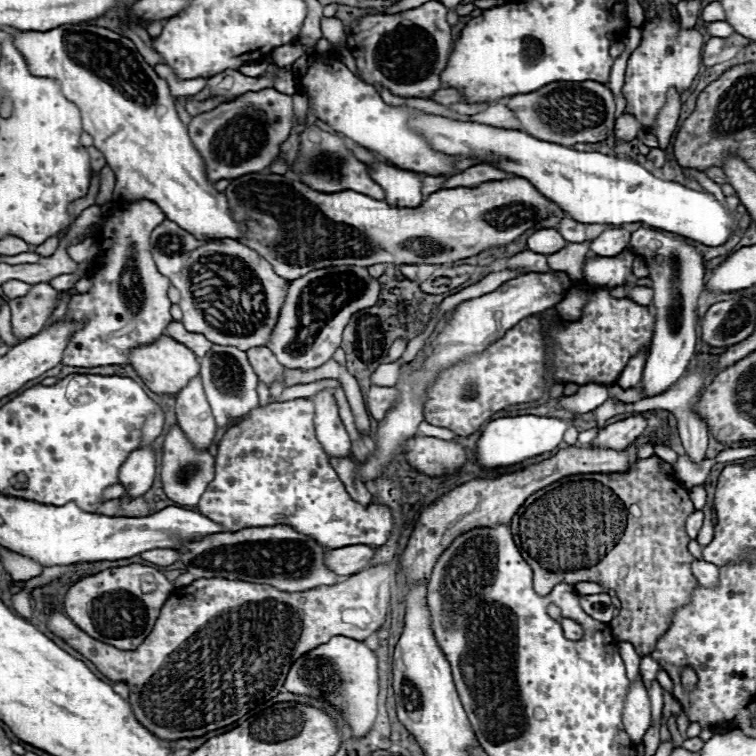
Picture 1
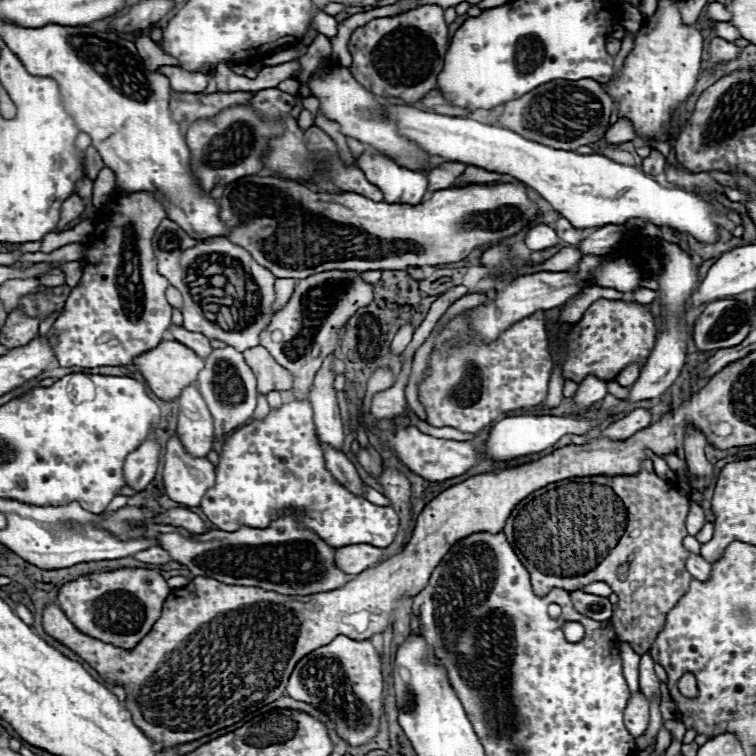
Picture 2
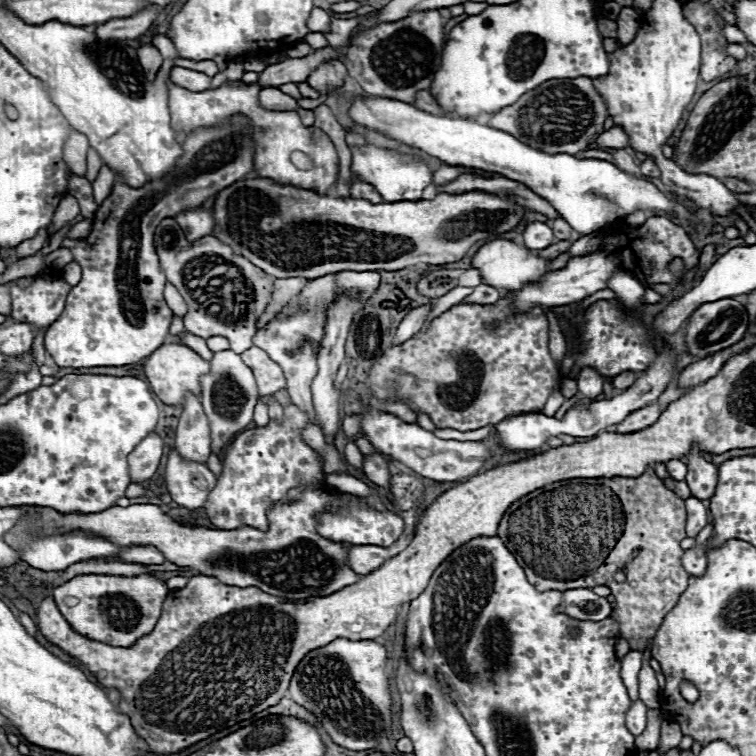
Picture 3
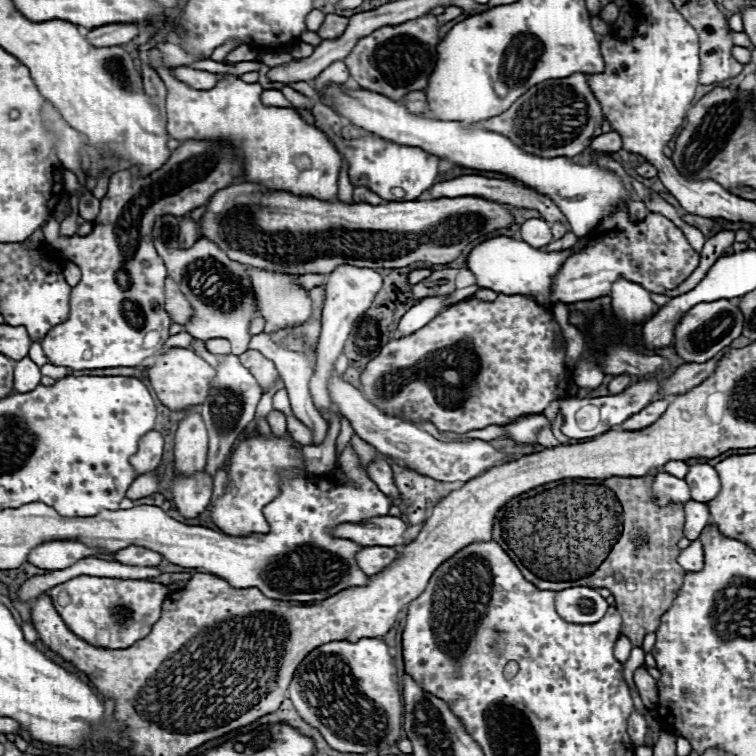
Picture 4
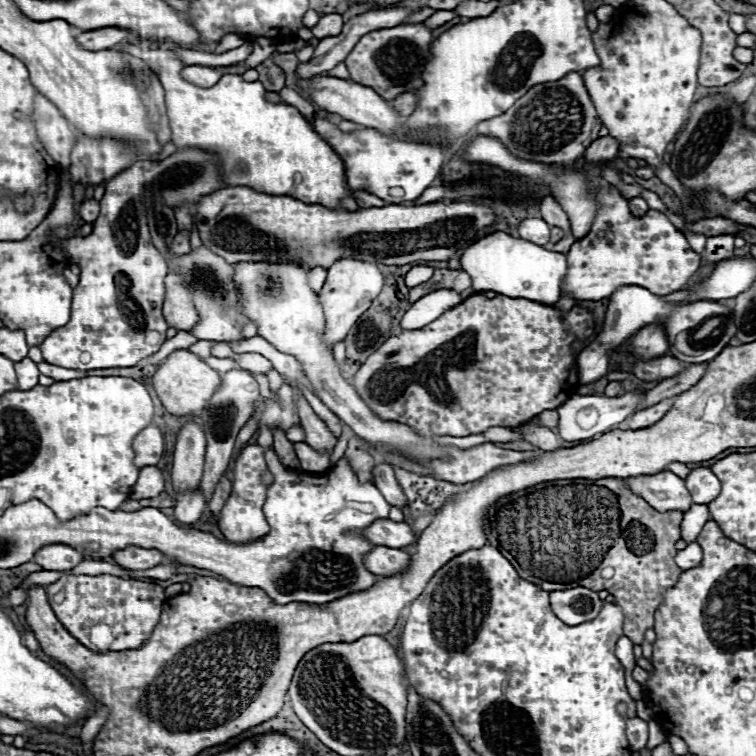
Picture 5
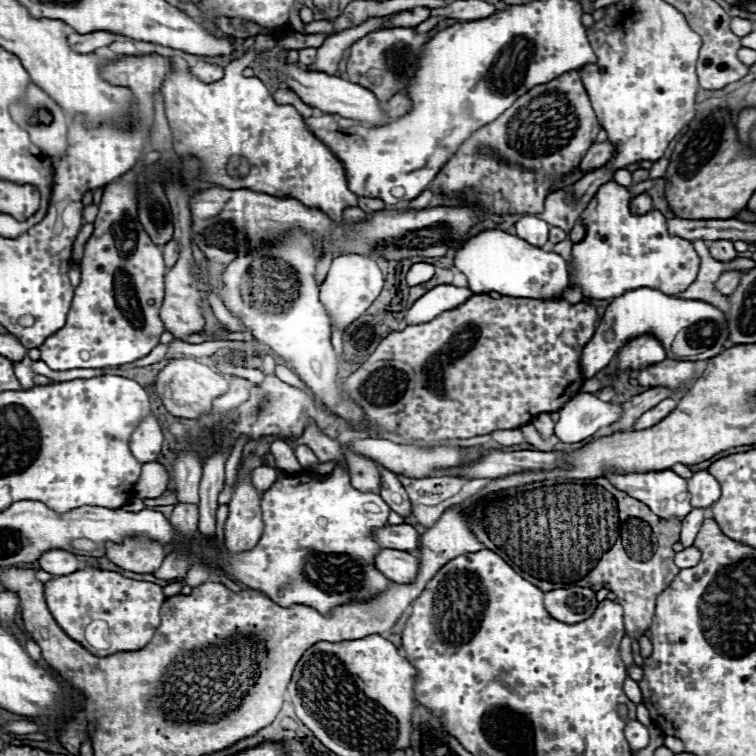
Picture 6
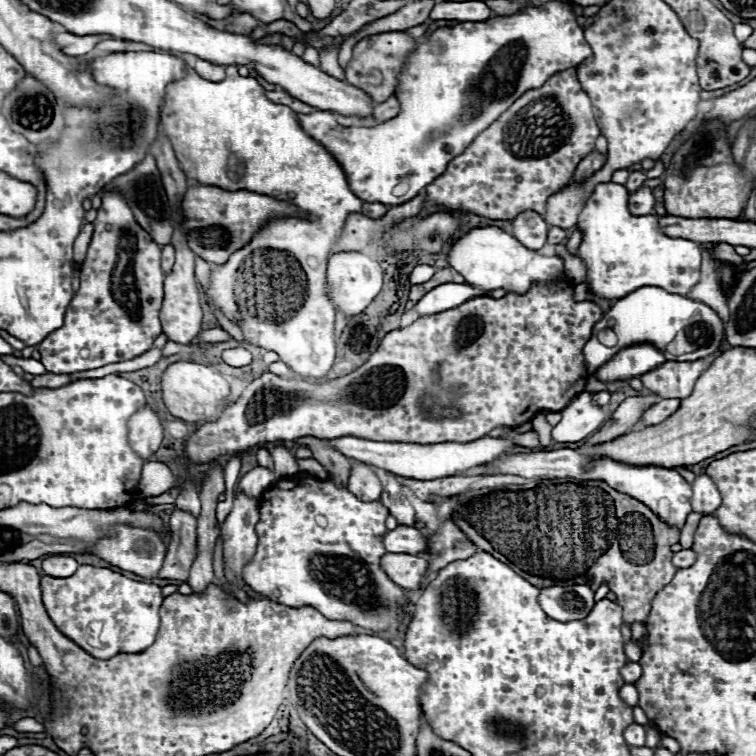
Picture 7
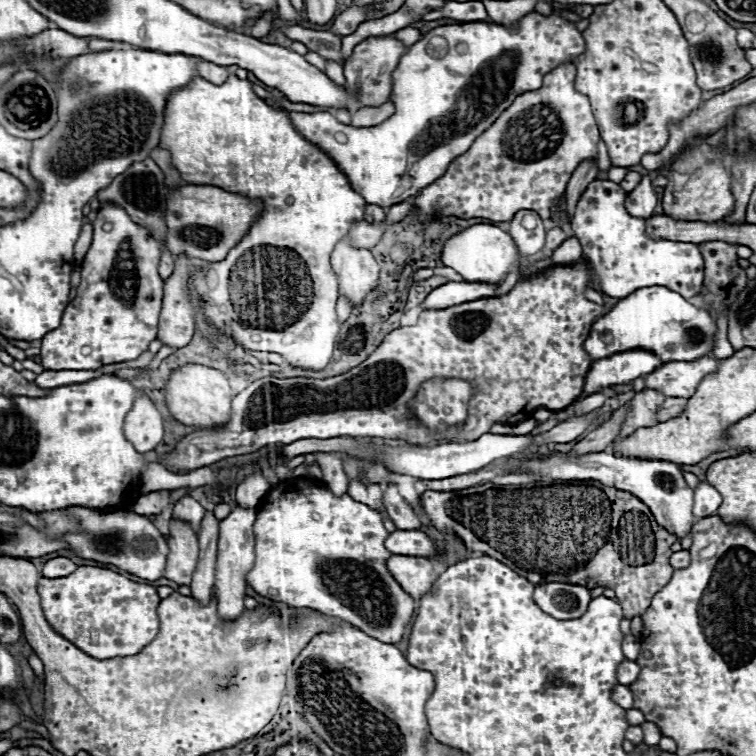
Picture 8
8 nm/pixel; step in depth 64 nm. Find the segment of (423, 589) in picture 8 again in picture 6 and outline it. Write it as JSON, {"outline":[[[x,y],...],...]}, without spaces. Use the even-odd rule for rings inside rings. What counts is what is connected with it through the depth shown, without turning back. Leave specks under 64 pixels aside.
{"outline":[[[382,548],[382,550],[374,556],[374,568],[376,568],[378,572],[382,572],[382,574],[384,574],[388,580],[392,580],[392,582],[408,584],[408,582],[412,582],[414,576],[416,576],[418,558],[412,556],[410,552]]]}

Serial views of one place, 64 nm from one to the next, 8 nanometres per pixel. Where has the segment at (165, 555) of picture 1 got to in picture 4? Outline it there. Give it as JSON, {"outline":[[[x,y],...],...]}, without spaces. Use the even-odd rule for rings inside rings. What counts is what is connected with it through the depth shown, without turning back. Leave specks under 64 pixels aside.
{"outline":[[[142,546],[122,548],[114,556],[118,562],[130,564],[130,566],[158,566],[162,562],[162,556],[158,552],[152,552],[152,550],[142,548]]]}

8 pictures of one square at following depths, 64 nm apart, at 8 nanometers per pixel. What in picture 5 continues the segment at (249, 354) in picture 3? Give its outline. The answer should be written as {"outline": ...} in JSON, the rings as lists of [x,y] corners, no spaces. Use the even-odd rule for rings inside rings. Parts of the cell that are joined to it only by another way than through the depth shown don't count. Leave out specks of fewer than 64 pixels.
{"outline":[[[234,354],[232,356],[236,360],[236,364],[248,372],[254,372],[254,374],[268,374],[272,370],[272,364],[260,356],[260,354]]]}

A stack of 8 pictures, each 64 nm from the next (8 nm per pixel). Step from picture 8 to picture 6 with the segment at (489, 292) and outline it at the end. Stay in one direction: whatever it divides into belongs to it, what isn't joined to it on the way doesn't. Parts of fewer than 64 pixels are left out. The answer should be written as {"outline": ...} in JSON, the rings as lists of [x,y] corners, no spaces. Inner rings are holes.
{"outline":[[[452,284],[436,286],[412,304],[412,308],[406,314],[406,324],[414,326],[418,322],[430,322],[430,318],[436,318],[446,310],[454,310],[470,296],[472,296],[470,288],[458,288]]]}

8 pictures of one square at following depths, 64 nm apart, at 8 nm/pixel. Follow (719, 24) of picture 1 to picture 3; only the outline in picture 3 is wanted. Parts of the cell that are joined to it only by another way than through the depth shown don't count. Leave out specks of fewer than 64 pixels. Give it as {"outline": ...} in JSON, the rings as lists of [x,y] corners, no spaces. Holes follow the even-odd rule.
{"outline":[[[728,22],[722,24],[722,34],[724,34],[726,40],[732,42],[732,44],[746,44],[746,36],[744,36],[736,26],[732,26],[732,24],[728,24]]]}

